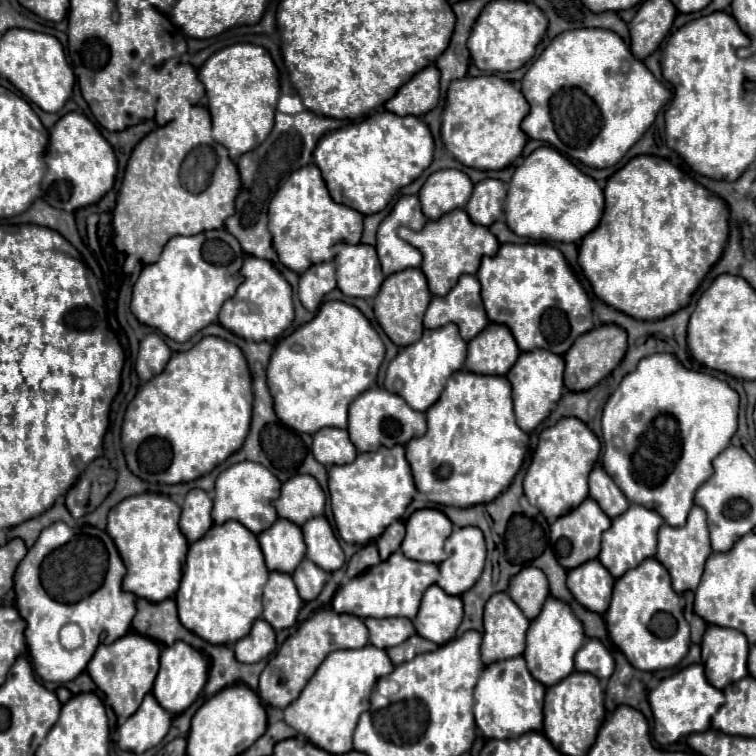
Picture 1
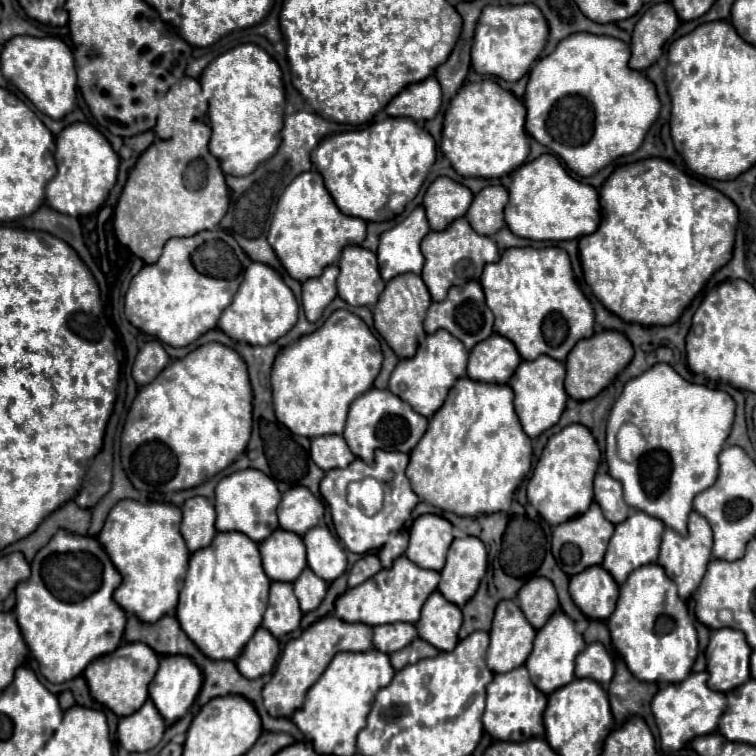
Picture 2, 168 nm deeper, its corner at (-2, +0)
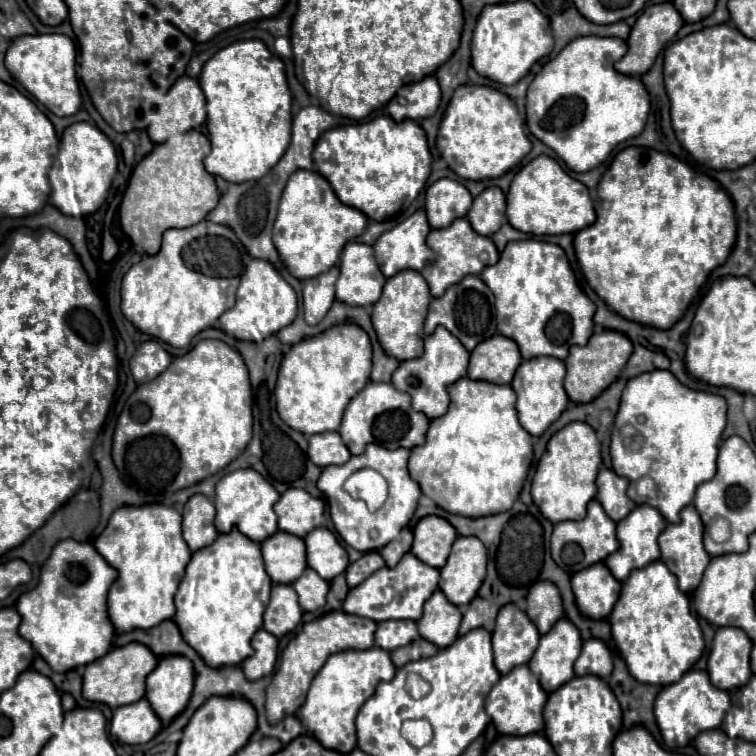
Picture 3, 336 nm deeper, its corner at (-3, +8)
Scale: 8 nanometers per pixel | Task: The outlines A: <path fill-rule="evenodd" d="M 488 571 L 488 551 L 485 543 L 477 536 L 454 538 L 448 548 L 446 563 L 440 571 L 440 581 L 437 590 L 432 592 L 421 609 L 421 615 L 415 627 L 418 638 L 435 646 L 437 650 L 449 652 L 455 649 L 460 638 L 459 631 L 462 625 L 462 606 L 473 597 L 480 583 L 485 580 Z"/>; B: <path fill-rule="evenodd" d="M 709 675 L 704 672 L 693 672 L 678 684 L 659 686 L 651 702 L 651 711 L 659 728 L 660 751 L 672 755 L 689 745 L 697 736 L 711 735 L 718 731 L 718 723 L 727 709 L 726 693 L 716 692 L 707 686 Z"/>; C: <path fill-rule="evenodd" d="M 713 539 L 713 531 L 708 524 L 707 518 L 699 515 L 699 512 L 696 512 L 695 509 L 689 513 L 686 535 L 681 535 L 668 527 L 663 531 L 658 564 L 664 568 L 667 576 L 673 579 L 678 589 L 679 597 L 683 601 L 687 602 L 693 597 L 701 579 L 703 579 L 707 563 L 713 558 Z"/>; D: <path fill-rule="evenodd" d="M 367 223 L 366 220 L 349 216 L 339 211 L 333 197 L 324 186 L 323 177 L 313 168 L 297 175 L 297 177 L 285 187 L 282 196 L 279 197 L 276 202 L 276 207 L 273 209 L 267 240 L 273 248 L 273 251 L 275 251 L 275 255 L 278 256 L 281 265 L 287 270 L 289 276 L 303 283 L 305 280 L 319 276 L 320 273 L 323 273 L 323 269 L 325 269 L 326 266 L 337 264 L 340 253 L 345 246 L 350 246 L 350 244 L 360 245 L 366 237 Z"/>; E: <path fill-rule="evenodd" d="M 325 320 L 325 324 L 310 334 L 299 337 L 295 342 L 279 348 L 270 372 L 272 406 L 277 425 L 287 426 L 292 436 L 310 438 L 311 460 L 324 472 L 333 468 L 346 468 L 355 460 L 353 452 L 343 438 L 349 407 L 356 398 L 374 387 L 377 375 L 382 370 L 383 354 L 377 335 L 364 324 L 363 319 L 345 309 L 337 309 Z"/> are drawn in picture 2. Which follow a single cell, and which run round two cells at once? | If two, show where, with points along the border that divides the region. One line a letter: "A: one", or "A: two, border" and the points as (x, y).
A: two, border (436, 590), (449, 600), (461, 607)
B: one
C: one
D: one
E: two, border (341, 435), (338, 433), (328, 433), (316, 435), (311, 439)

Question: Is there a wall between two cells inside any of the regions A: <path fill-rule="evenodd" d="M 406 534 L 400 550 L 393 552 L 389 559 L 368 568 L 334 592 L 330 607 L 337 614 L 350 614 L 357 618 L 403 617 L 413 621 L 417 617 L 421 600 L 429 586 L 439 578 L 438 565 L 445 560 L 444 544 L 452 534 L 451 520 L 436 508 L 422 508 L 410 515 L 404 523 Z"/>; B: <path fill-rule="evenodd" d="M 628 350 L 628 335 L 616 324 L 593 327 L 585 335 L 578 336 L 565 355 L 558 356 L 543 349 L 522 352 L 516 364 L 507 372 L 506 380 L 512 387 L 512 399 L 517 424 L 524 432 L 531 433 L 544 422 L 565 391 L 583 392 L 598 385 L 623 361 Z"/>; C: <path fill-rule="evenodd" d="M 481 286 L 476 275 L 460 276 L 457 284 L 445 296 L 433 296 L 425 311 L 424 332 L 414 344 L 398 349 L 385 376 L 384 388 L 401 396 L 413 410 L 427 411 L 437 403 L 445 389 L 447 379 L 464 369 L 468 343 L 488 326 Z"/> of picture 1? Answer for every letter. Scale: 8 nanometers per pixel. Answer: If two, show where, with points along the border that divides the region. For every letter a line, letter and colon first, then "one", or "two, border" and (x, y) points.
A: two, border (399, 550), (412, 559), (437, 565)
B: two, border (562, 356), (564, 362), (563, 385), (566, 390)
C: two, border (424, 329), (440, 327), (452, 322), (457, 327), (461, 337), (468, 342)

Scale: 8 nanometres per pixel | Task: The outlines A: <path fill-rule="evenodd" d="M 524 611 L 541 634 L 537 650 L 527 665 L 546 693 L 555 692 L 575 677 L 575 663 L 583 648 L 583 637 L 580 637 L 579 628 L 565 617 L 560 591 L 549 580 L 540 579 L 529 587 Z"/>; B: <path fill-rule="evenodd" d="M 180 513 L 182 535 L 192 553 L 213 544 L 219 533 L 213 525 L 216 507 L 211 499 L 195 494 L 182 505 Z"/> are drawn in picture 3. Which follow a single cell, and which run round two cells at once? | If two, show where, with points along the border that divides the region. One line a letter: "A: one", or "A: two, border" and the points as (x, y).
A: two, border (564, 617), (562, 616), (547, 632), (541, 635)
B: one

